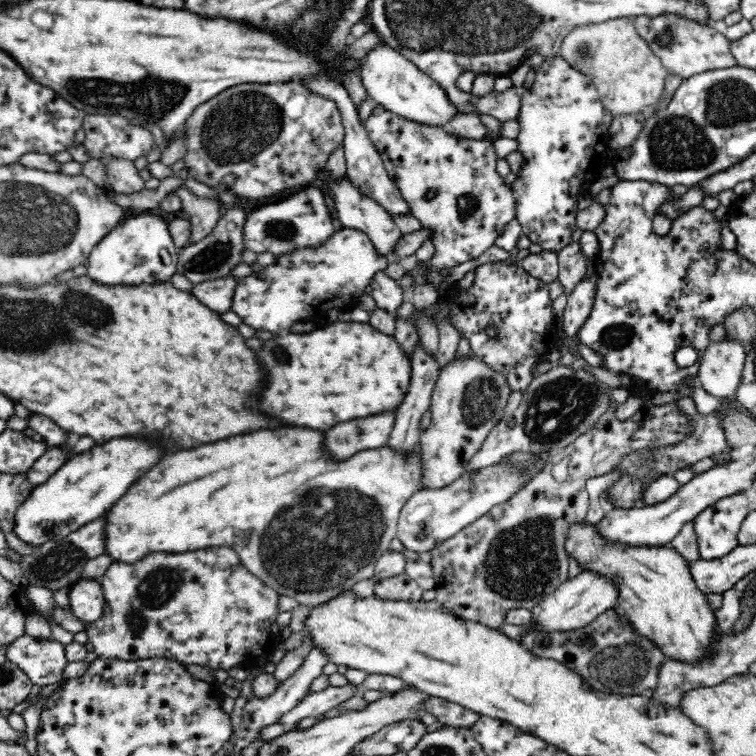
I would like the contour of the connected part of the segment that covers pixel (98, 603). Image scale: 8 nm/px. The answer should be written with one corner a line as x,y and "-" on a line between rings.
81,578
67,592
74,615
85,623
102,616
105,600
99,579

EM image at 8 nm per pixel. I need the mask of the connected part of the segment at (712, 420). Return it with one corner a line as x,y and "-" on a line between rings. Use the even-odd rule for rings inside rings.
717,411
698,416
692,435
684,440
670,446
660,445
659,447
630,451
624,455
622,462
614,470
614,472
621,474
621,478
618,478
612,486
605,490
607,492
607,504
611,507
620,508
638,507
640,506
639,497
642,496
642,482
646,482
648,474
672,477
676,471
691,468
702,458
720,454
727,446
721,425
722,421
723,416

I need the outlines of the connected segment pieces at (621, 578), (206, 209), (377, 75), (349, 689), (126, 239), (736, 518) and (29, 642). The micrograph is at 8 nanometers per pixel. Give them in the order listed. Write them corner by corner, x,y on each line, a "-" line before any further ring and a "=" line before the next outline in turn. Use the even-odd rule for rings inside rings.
580,521
579,523
574,523
570,525
567,530
565,549
568,555
572,556
574,560
581,568
586,572
595,572
604,578
611,578
617,586
617,604
616,606
621,608
625,612
626,618
628,618
635,629
642,635
648,637
650,641
656,643
656,647
662,649
662,653
666,659
674,659
676,661
684,661
685,664
700,664
700,661
704,657
709,657
711,653
711,644
713,643
713,628
715,627
715,616
714,610
708,605
705,594
696,586
696,581
690,573
689,561
687,561
676,549
672,546
665,545
654,545
654,546
639,546
639,547
628,547
624,544
616,543
616,541
606,541
602,537
602,533
598,533
598,527
595,524
588,524
585,521
=
185,187
176,190
175,194
181,199
184,213
188,214
192,226
188,246
201,241
213,232
221,218
221,204
212,198
200,198
=
383,40
362,58
358,73
367,94
377,104
408,120
430,126
444,126
458,113
456,105
448,100
443,88
435,80
=
351,683
347,686
328,686
322,692
311,692
293,710
282,715
278,722
285,725
287,732
292,731
302,718
317,718
360,693
361,687
=
144,212
119,224
93,249
87,260
87,274
96,283
104,285
137,285
140,283
158,284
170,281
170,277
177,272
178,251
169,232
169,223
151,212
=
744,491
717,500
694,517
698,551
702,559
719,559
739,545
737,536
748,514
=
24,635
14,640
12,644
9,644
5,658
8,659
12,665
16,665
20,670
23,670
34,685
45,687
58,683
63,679
64,668
69,664
69,660
65,655
65,646
66,644
62,644
54,639
44,640
36,638
35,636

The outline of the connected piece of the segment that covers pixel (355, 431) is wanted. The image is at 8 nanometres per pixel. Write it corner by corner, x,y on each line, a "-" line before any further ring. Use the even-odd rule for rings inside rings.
384,412
364,420
336,424
326,432
326,446
340,460
350,458
360,450
386,447
395,418
395,412

